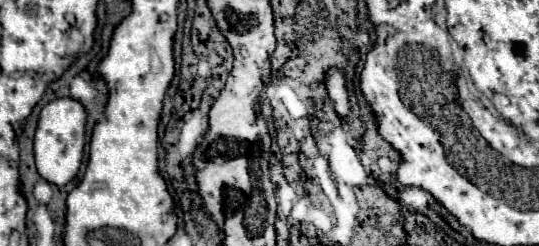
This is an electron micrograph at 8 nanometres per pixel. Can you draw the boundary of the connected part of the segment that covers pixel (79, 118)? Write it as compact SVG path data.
M71 97L55 99L47 103L40 112L34 138L34 157L39 175L53 185L61 187L69 183L79 171L85 147L85 119L85 107Z

